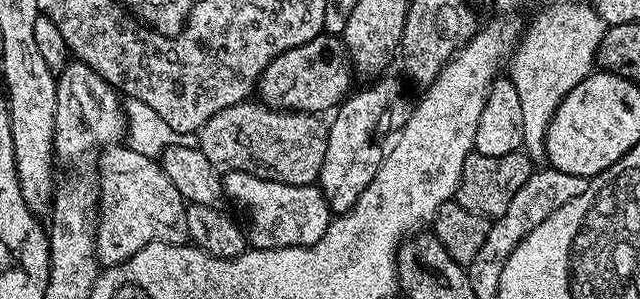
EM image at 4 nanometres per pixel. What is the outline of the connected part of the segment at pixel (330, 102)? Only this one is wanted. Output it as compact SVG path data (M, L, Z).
M322 33L275 57L258 79L256 94L266 107L277 111L326 113L332 112L350 94L353 79L355 72L349 61L349 48L338 36Z

